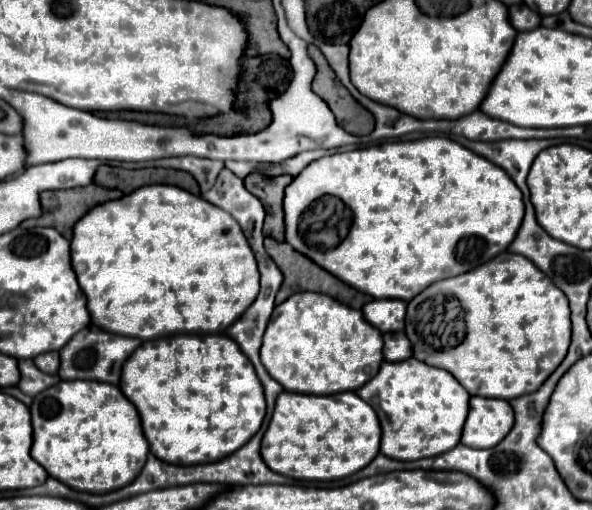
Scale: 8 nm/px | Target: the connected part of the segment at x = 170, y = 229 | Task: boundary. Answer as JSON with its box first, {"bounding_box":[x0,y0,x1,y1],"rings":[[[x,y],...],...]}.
{"bounding_box":[70,184,260,340],"rings":[[[168,184],[142,186],[120,200],[112,200],[112,202],[92,208],[84,218],[80,218],[76,222],[70,250],[72,250],[72,268],[76,272],[82,292],[86,294],[86,306],[92,316],[92,324],[98,324],[102,330],[114,332],[120,336],[138,336],[140,340],[152,340],[152,338],[160,338],[166,334],[180,334],[180,332],[212,332],[212,334],[224,332],[230,324],[234,324],[234,320],[238,320],[238,316],[242,316],[242,312],[246,312],[246,308],[258,296],[258,288],[260,288],[260,284],[258,284],[260,274],[258,274],[256,258],[246,242],[246,236],[242,234],[240,224],[222,208],[218,208],[218,206],[206,202],[204,198],[194,196],[178,186],[168,186]]]}

